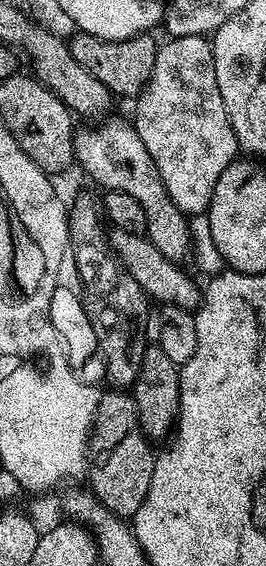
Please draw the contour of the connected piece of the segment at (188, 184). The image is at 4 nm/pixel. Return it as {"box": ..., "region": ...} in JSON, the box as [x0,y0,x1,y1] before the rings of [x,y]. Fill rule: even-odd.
{"box":[134,37,238,218],"region":[[[180,37],[165,49],[163,46],[138,92],[134,116],[161,173],[163,192],[168,192],[173,207],[182,216],[203,218],[210,207],[210,195],[214,195],[218,171],[222,171],[238,151],[236,133],[232,130],[222,87],[218,83],[215,44],[209,38],[207,41],[204,37]]]}

